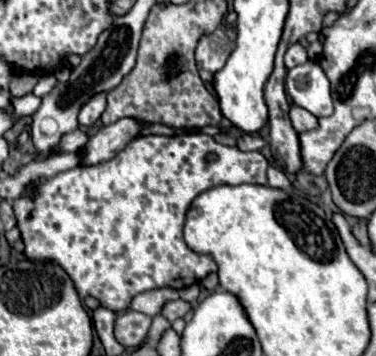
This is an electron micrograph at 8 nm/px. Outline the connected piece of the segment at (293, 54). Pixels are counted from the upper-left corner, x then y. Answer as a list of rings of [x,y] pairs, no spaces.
[[[293,44],[293,46],[289,46],[289,50],[287,50],[287,54],[285,54],[285,66],[287,68],[293,68],[293,66],[297,66],[297,64],[305,64],[309,60],[309,56],[307,56],[307,50],[305,50],[305,46],[303,44]]]

